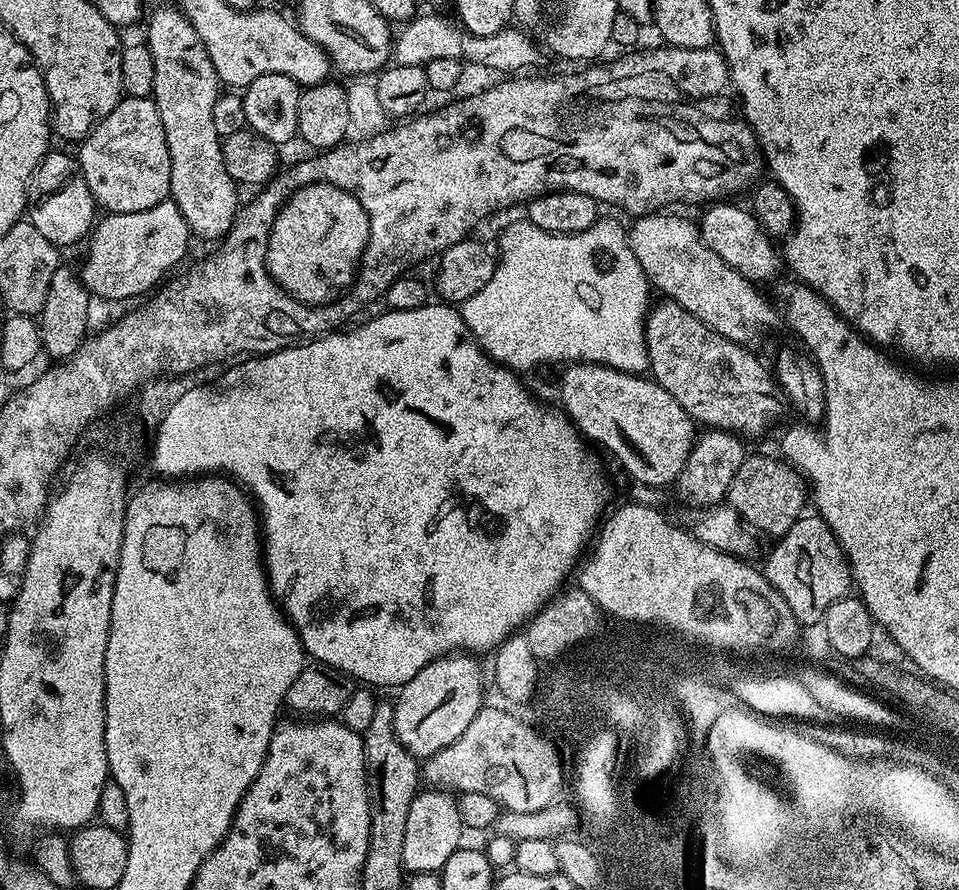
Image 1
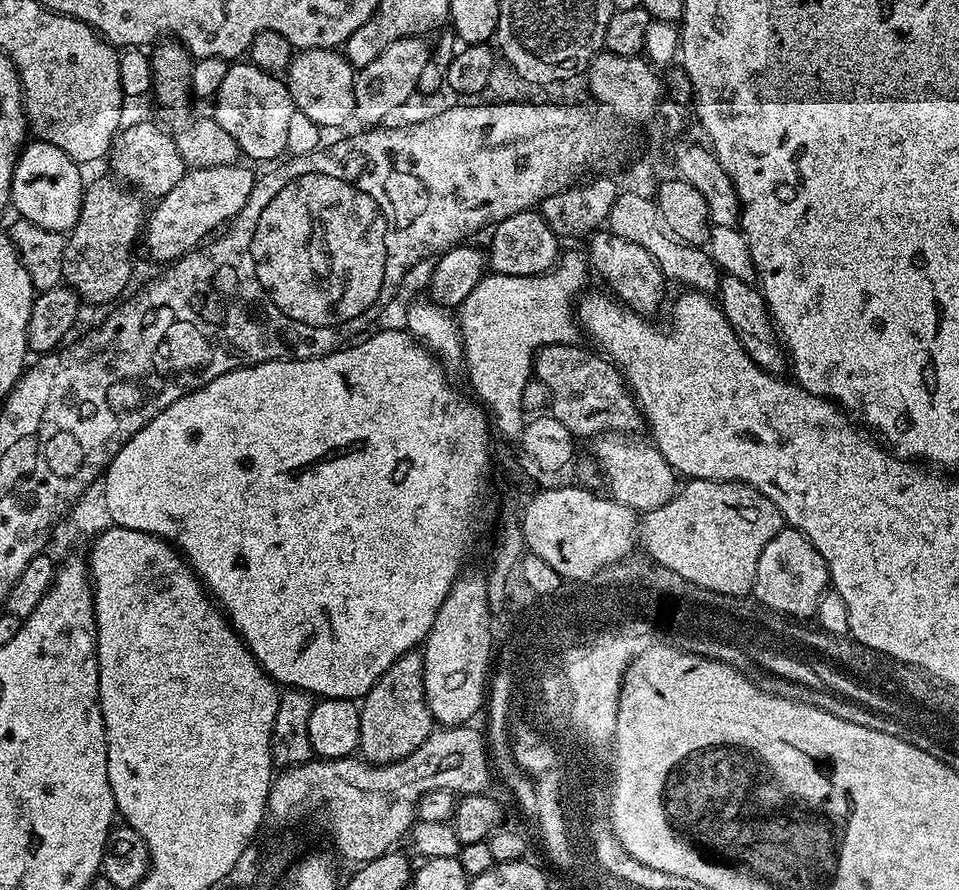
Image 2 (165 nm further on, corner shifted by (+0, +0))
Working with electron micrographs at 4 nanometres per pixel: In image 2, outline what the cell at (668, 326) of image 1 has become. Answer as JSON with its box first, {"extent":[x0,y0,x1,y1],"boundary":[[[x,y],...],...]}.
{"extent":[586,230,664,318],"boundary":[[[597,230],[587,237],[586,258],[593,273],[596,272],[608,283],[607,291],[631,312],[645,318],[655,317],[655,312],[664,304],[664,272],[656,265],[654,258],[638,246],[638,242],[626,242],[610,230]]]}

